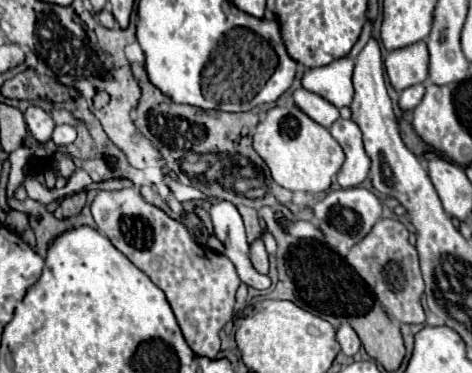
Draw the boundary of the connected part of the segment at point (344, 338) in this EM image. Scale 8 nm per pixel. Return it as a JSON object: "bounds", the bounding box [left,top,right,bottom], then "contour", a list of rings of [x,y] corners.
{"bounds":[336,323,360,357],"contour":[[[342,323],[338,329],[336,329],[336,341],[340,343],[340,349],[344,355],[352,357],[358,353],[360,349],[360,339],[356,335],[356,331],[348,325],[348,323]]]}

